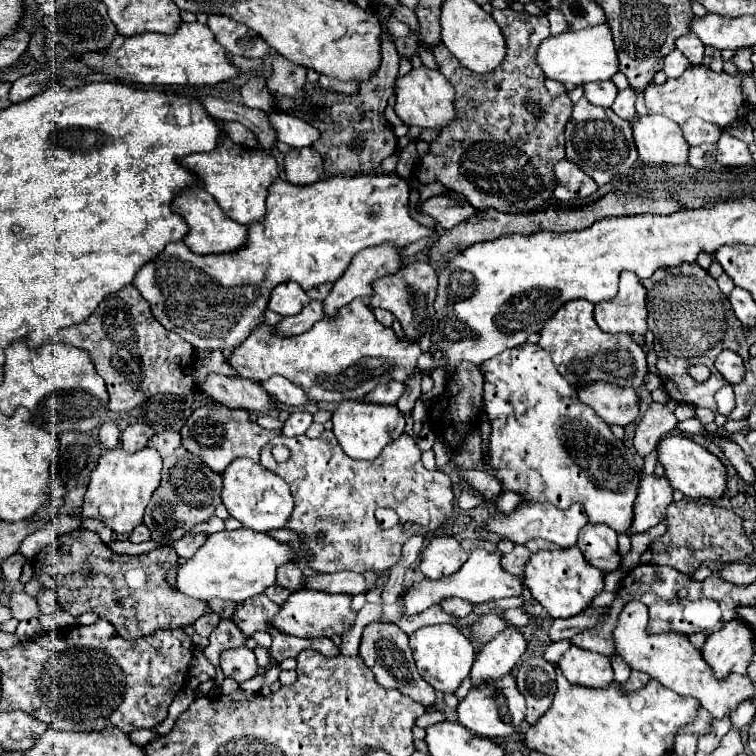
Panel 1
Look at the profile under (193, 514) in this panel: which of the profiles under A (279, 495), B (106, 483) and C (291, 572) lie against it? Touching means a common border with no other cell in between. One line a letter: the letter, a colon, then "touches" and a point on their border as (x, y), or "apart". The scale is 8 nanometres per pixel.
A: touches (221, 488)
B: touches (153, 491)
C: apart

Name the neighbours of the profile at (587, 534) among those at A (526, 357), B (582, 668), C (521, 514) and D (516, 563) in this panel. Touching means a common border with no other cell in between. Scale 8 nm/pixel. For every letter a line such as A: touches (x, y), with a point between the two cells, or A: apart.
A: touches (606, 525)
B: apart
C: touches (579, 531)
D: apart

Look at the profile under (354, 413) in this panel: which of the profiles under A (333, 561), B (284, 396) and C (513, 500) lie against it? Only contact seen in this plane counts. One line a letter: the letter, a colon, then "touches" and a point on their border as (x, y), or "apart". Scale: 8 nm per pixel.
A: touches (362, 459)
B: apart
C: apart

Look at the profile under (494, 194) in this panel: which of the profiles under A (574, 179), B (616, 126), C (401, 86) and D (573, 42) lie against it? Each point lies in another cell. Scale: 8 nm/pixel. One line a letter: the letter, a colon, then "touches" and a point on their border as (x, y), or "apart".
A: touches (552, 175)
B: touches (565, 141)
C: touches (454, 97)
D: touches (536, 55)

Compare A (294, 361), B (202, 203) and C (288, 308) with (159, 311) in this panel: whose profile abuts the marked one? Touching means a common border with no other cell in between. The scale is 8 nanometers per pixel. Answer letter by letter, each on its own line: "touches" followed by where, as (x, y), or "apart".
A: touches (245, 339)
B: touches (216, 253)
C: touches (281, 283)

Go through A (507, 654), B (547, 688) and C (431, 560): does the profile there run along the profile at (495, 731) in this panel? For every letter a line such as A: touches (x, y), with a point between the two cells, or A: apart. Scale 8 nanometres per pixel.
A: touches (493, 679)
B: touches (522, 695)
C: apart

